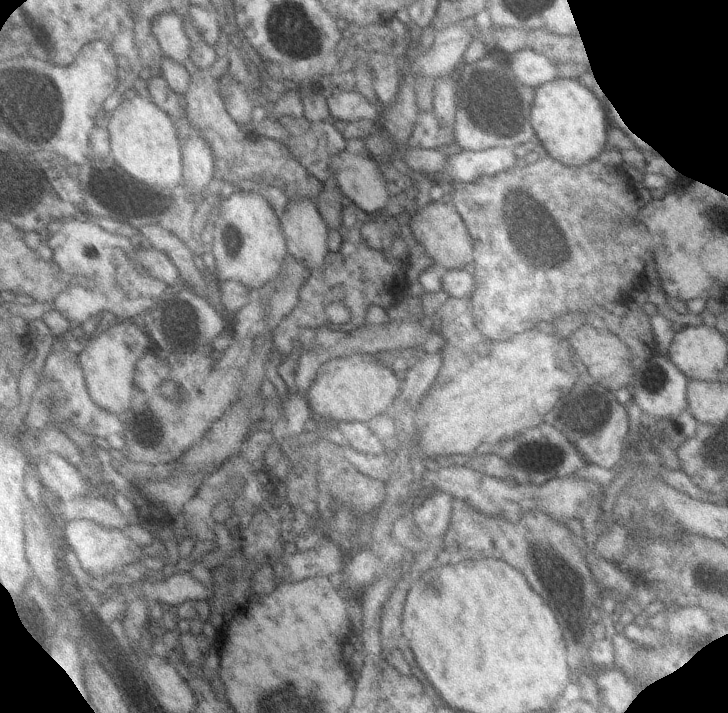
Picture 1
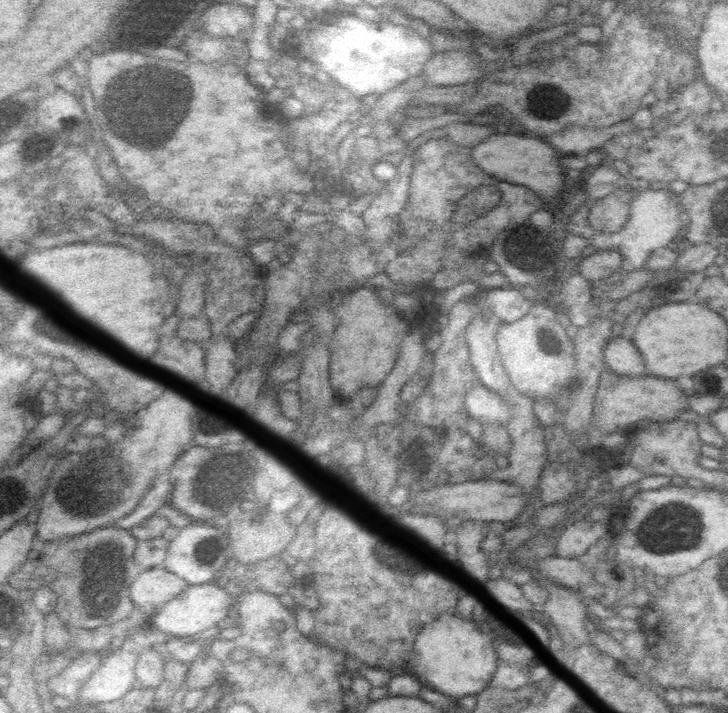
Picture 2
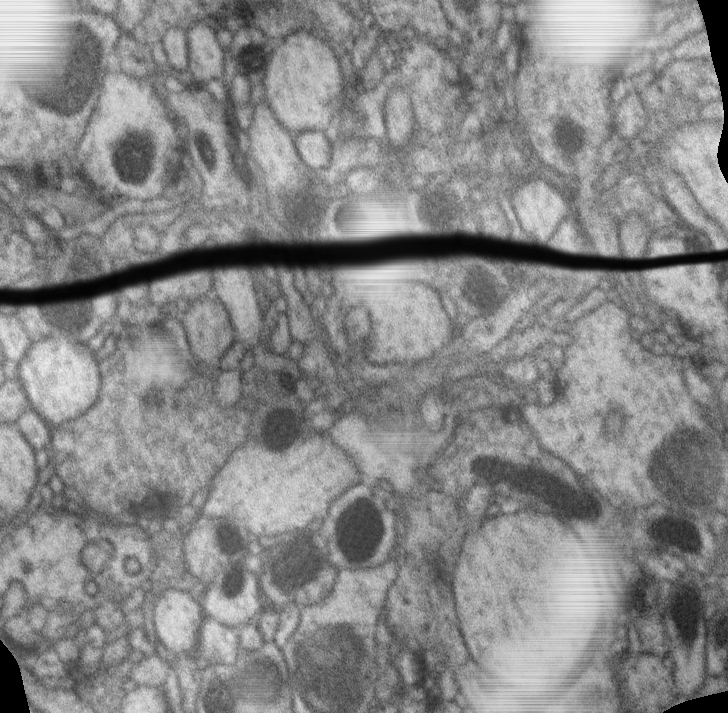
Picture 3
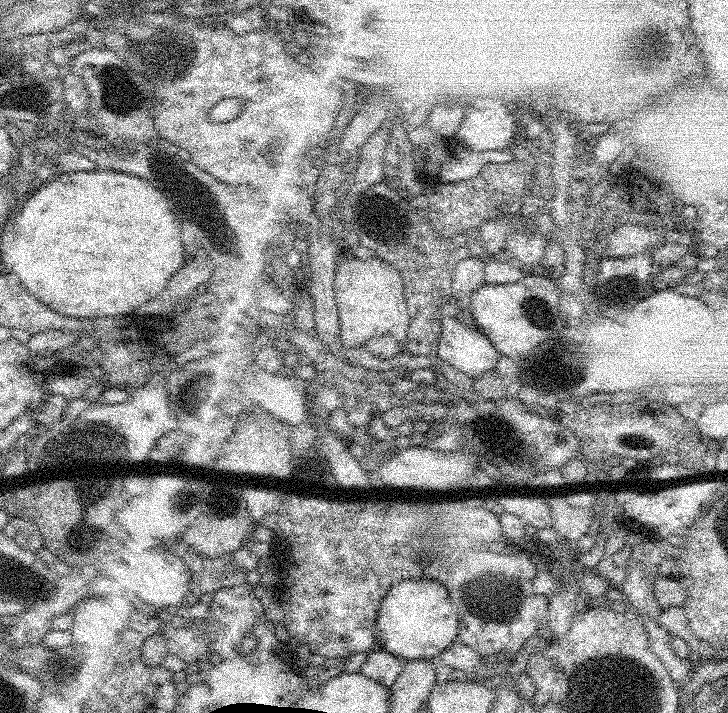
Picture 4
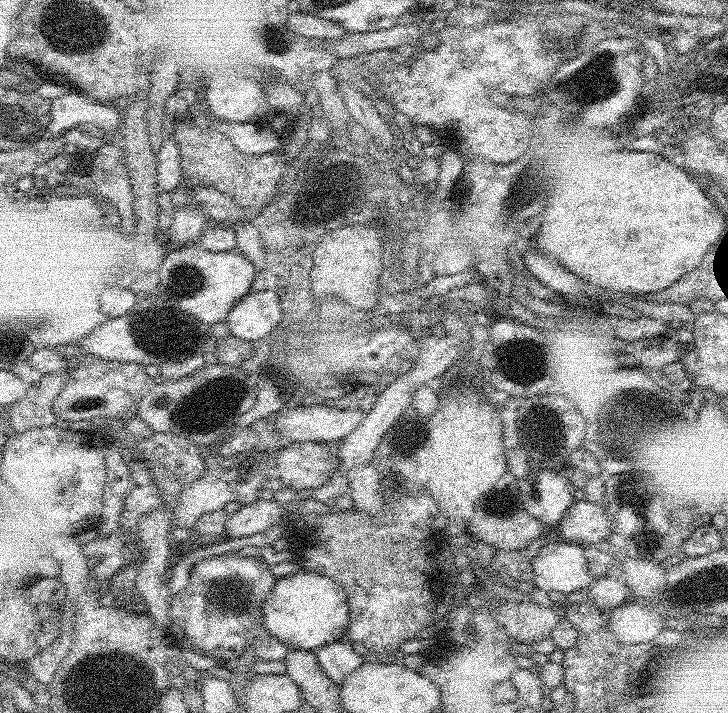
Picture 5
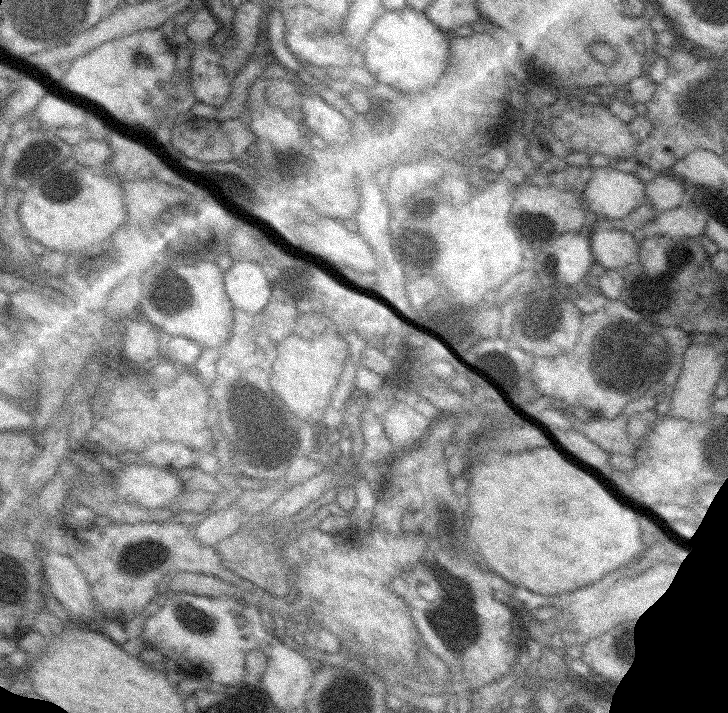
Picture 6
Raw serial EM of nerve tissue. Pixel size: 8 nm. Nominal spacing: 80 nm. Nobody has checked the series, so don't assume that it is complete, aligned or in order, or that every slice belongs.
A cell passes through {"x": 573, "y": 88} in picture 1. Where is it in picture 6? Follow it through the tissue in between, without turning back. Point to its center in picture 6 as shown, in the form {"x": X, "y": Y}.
{"x": 403, "y": 48}

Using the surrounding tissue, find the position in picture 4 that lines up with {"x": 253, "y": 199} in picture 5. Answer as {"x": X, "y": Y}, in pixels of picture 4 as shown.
{"x": 464, "y": 227}

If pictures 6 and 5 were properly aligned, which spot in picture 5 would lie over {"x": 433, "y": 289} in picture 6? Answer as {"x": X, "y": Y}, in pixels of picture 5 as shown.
{"x": 435, "y": 412}

